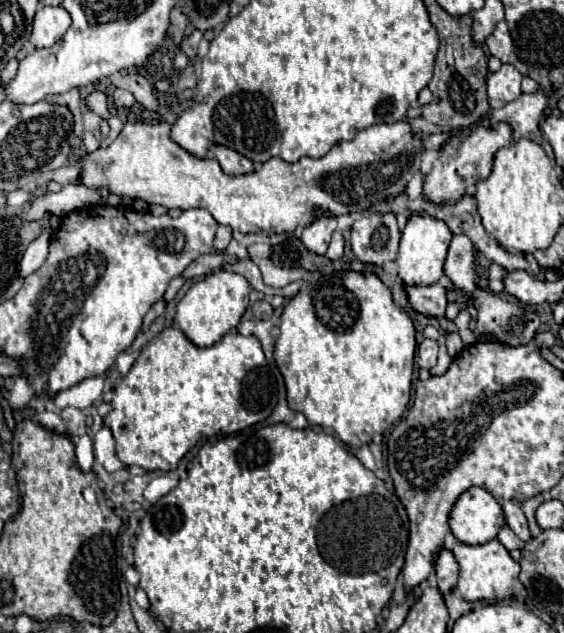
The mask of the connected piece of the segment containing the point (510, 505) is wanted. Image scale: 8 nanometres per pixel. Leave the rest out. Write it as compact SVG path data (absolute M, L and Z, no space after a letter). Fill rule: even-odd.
M504 501L502 509L504 509L504 515L506 515L506 523L516 533L516 537L522 539L522 541L530 541L532 535L530 535L528 521L526 521L526 515L524 515L520 503L516 503L516 501Z

